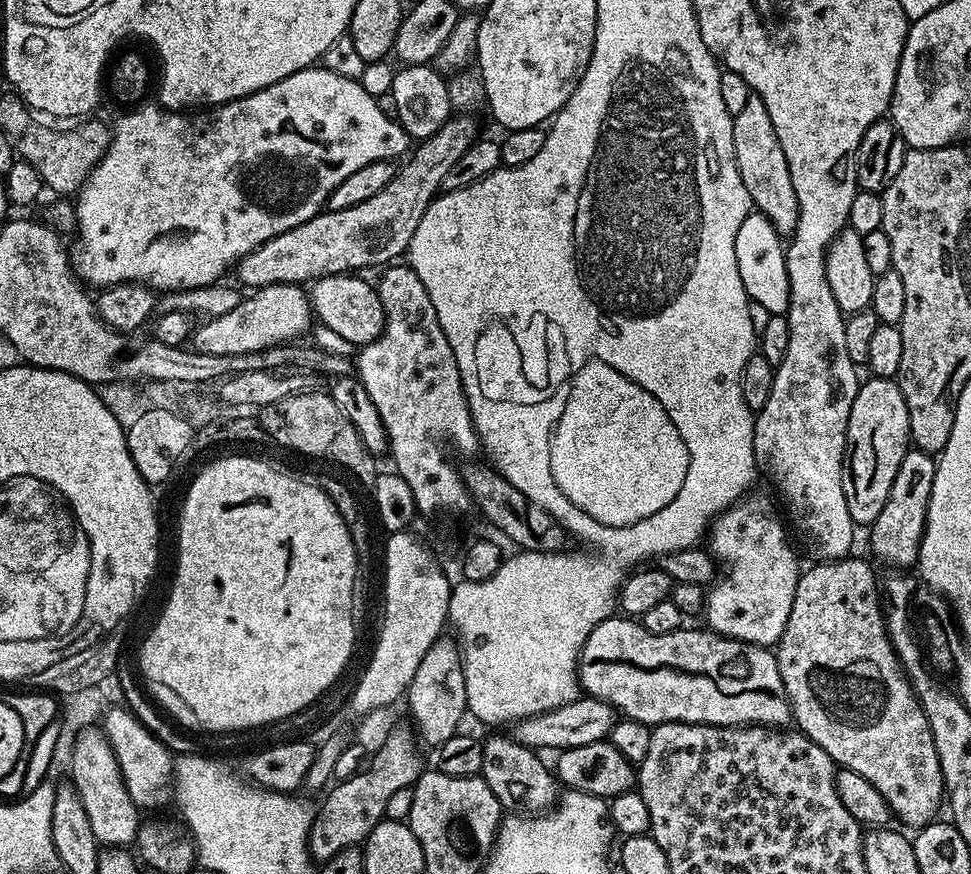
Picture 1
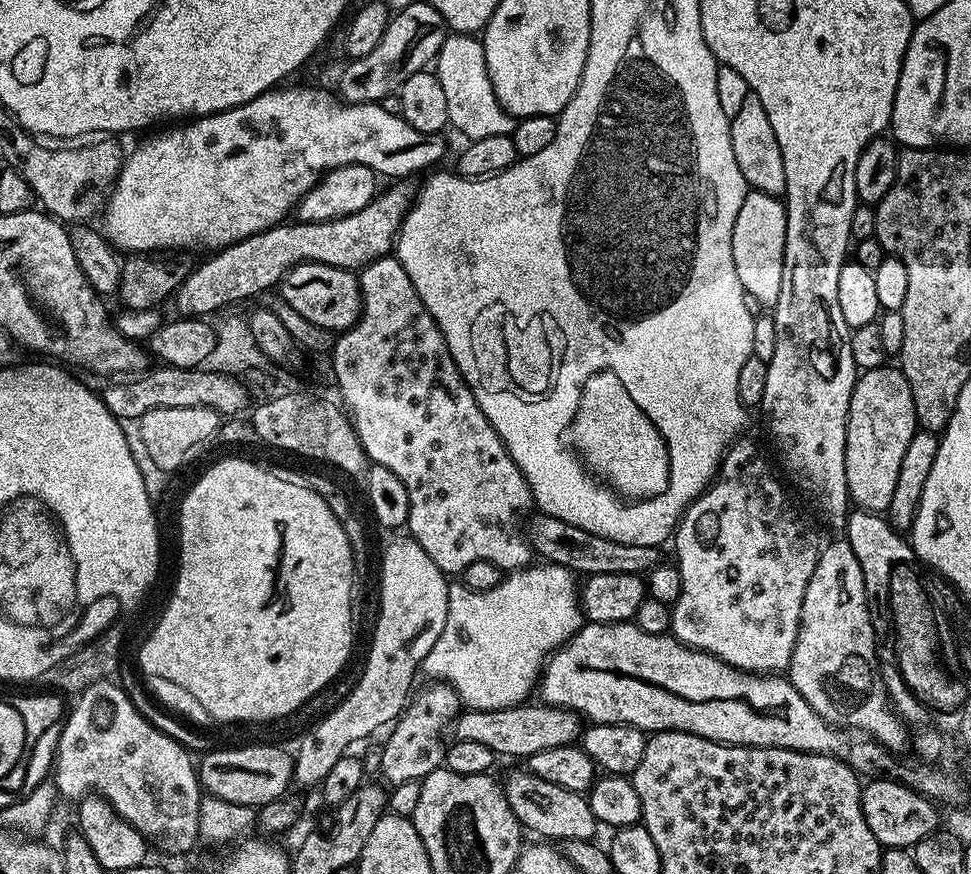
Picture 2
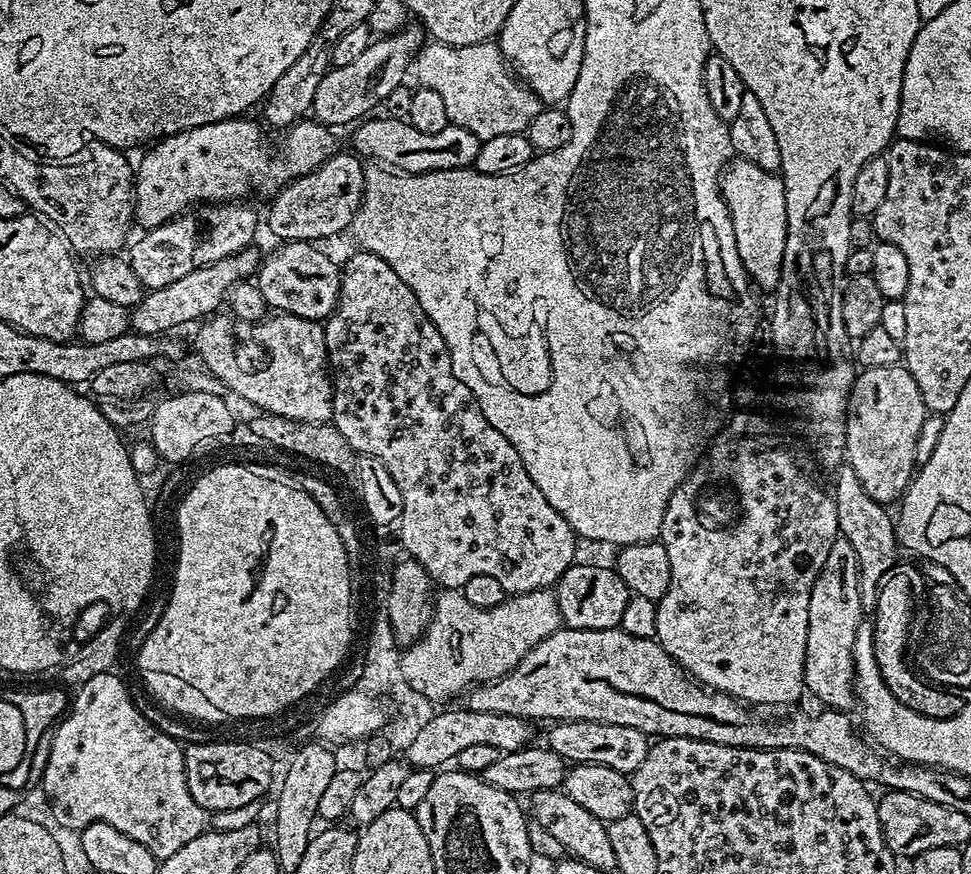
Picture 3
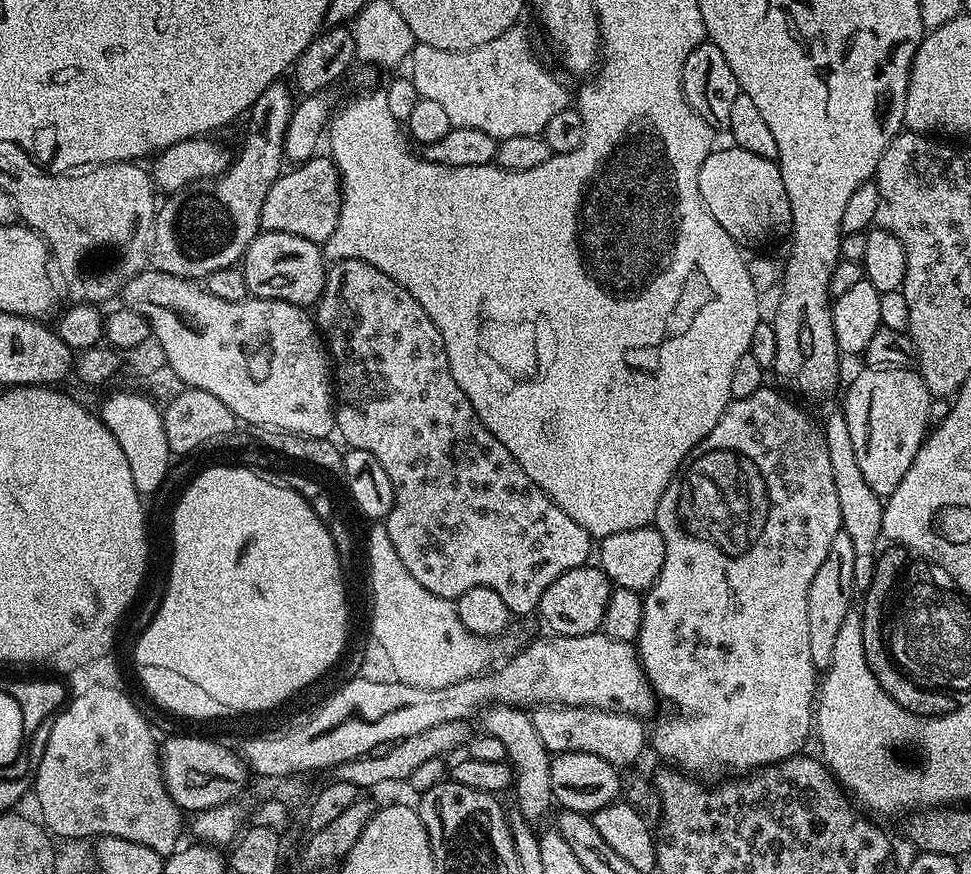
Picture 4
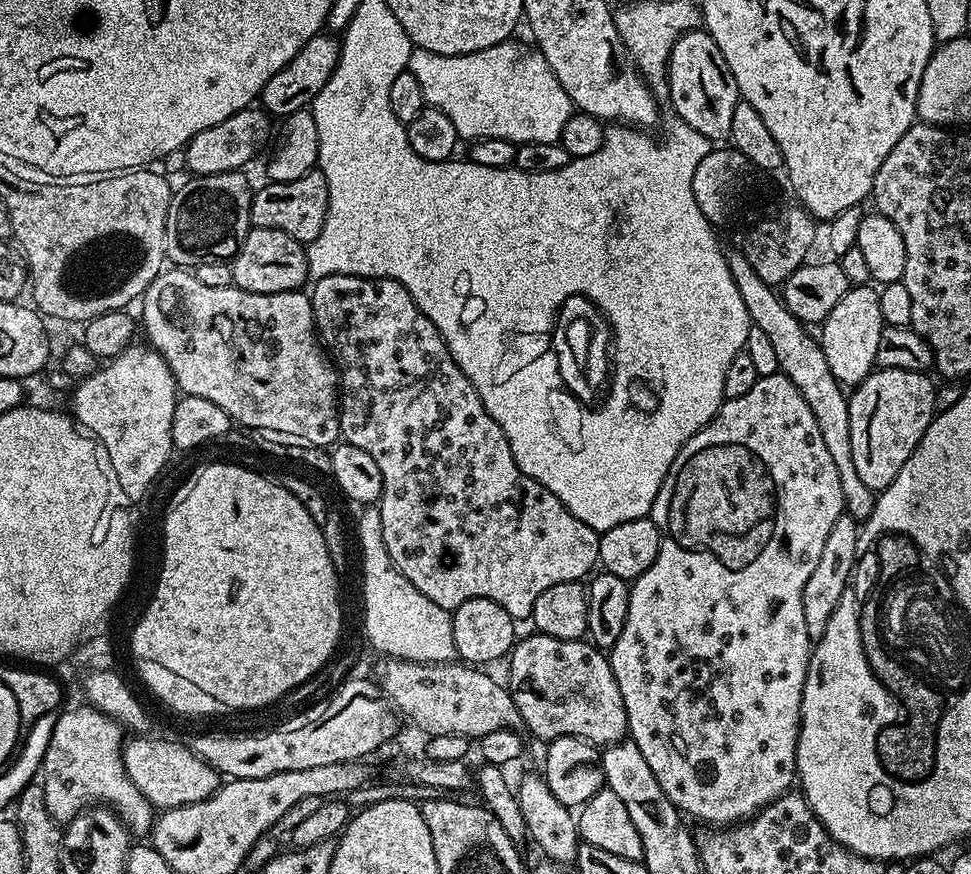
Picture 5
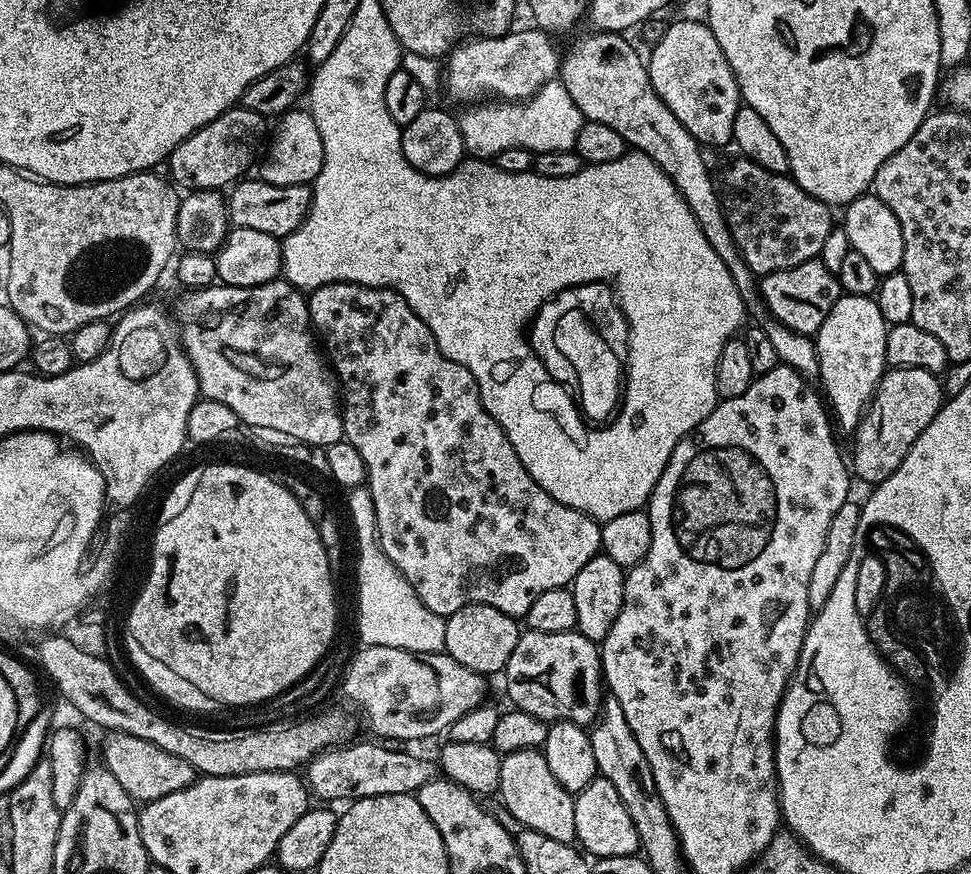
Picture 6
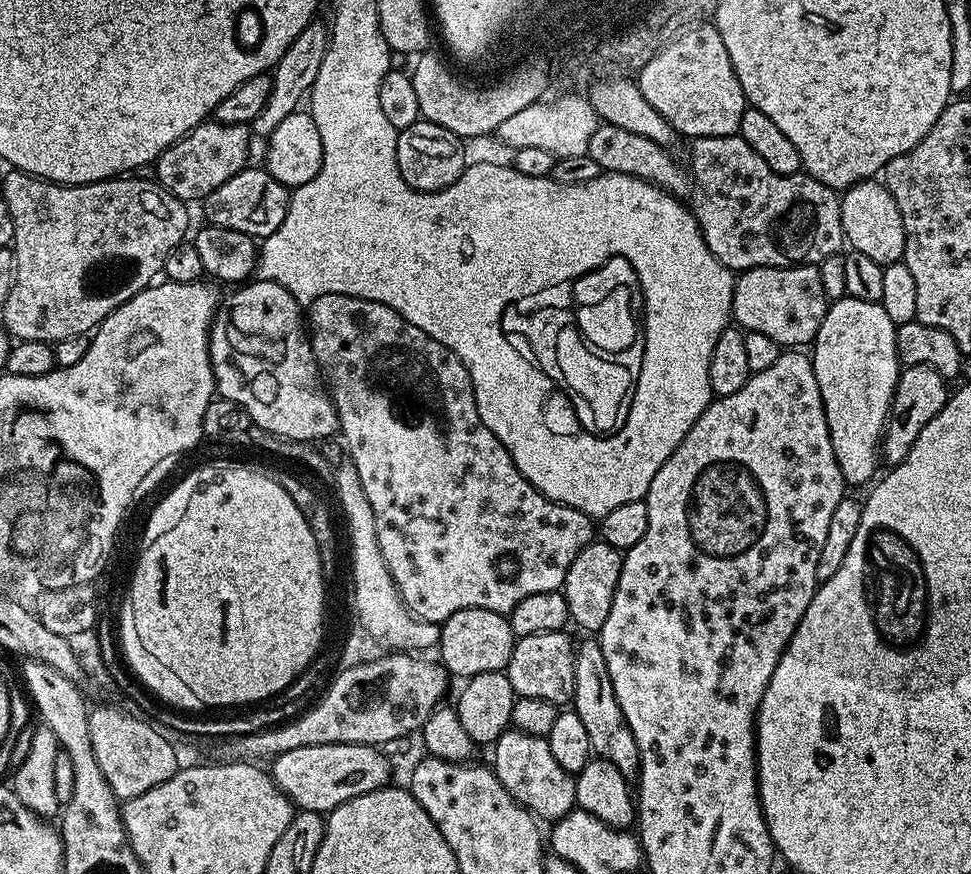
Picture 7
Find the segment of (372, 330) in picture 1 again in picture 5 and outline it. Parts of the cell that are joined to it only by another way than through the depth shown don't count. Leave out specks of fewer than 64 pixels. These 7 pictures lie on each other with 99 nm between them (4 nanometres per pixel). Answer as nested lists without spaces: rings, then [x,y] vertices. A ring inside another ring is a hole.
[[[249,228],[246,238],[232,257],[232,282],[235,287],[258,294],[278,294],[295,292],[309,283],[308,253],[305,245],[290,238],[282,230],[269,228]]]

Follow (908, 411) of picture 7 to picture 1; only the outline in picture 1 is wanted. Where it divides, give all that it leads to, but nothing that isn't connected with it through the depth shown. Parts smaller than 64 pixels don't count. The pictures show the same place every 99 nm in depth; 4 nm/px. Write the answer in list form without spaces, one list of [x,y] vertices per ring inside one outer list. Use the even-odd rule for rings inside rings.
[[[872,376],[861,383],[850,410],[842,462],[842,494],[846,494],[853,524],[870,526],[882,514],[882,506],[890,498],[890,486],[894,486],[894,474],[898,474],[902,458],[910,451],[909,426],[906,398],[895,379]]]

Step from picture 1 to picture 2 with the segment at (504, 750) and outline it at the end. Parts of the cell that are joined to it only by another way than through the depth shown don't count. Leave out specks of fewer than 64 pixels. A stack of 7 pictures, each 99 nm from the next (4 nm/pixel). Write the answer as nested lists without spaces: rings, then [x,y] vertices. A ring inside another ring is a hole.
[[[527,770],[514,773],[508,781],[503,781],[502,787],[506,794],[506,802],[510,802],[510,810],[514,810],[521,829],[528,831],[529,828],[540,835],[537,837],[554,840],[552,842],[591,841],[596,836],[594,834],[596,828],[598,829],[598,822],[590,810],[587,799],[581,793],[566,790],[554,782],[546,782],[546,778],[538,778]]]

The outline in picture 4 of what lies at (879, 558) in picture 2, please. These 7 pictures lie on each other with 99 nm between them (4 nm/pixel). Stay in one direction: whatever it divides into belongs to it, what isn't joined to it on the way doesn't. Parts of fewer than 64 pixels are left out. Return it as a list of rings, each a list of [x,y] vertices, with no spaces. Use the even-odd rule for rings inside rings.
[[[841,409],[830,412],[826,416],[822,431],[827,444],[827,453],[830,456],[830,470],[833,471],[834,487],[837,489],[838,506],[841,529],[850,535],[850,542],[854,542],[856,555],[871,554],[876,548],[876,542],[881,539],[883,532],[882,514],[884,513],[883,499],[872,491],[862,475],[862,468],[858,465],[854,451],[854,442],[851,441],[849,426]]]

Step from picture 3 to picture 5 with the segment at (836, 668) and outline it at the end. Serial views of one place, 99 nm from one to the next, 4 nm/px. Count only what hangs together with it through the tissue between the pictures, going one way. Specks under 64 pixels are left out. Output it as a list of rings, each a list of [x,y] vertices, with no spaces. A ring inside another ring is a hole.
[[[847,514],[840,516],[838,522],[834,522],[830,534],[826,534],[826,547],[822,549],[822,558],[818,558],[818,566],[814,566],[814,571],[802,590],[802,614],[806,618],[809,641],[815,642],[822,638],[826,630],[826,622],[830,622],[830,614],[834,614],[842,594],[849,591],[852,571],[855,570],[860,547],[858,520]]]

